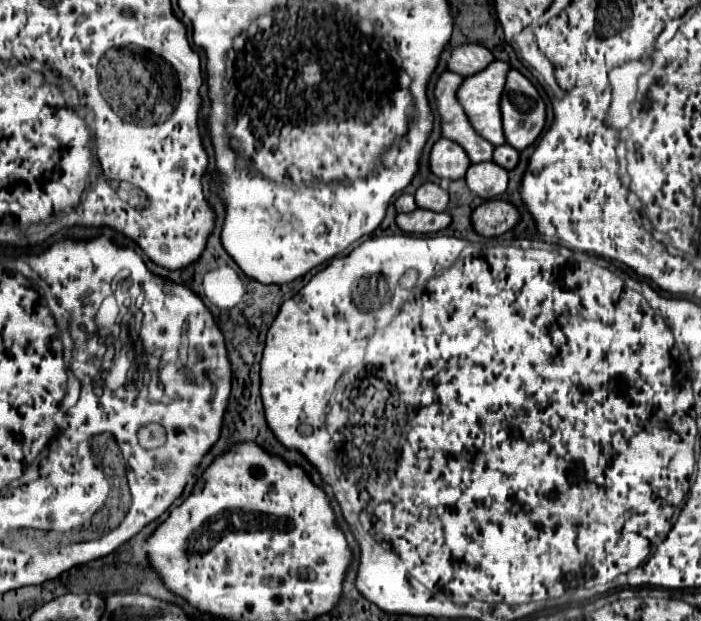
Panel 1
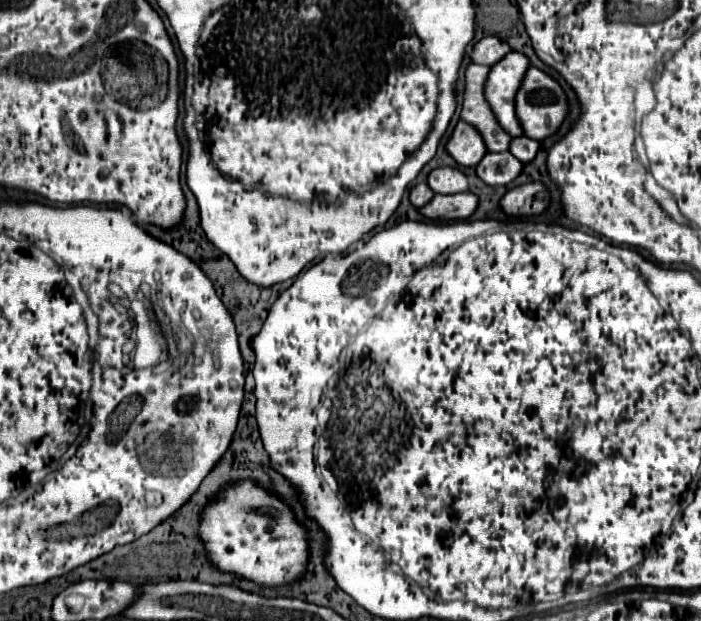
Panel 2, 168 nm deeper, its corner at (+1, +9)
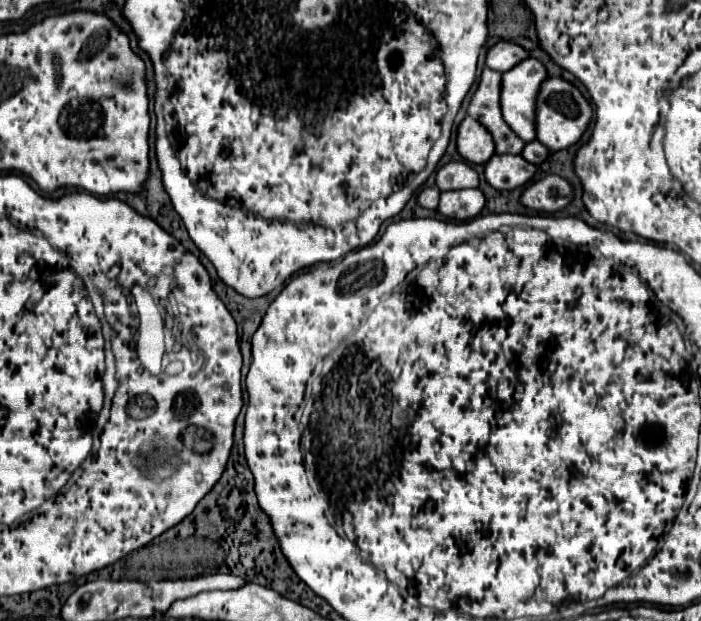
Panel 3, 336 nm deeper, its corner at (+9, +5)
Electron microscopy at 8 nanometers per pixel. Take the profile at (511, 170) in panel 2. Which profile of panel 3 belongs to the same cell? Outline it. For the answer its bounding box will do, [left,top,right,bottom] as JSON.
[485,154,537,190]

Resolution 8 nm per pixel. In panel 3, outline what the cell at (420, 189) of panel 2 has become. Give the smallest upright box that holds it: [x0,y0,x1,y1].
[419,188,439,210]

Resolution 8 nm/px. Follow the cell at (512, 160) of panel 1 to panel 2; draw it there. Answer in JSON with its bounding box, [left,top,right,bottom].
[509,136,539,164]

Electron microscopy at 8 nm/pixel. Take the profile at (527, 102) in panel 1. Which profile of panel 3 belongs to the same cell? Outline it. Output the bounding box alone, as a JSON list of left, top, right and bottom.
[537,78,593,150]

